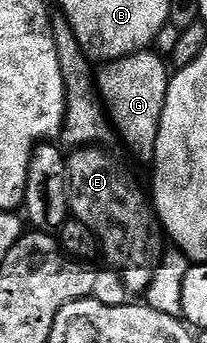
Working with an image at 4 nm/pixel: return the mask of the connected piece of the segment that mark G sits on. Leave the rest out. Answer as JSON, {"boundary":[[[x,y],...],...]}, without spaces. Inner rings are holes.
{"boundary":[[[150,50],[139,51],[135,55],[126,55],[124,59],[116,59],[108,62],[107,67],[97,75],[97,86],[99,97],[103,100],[103,106],[107,108],[107,114],[113,124],[117,135],[127,142],[127,147],[139,159],[154,160],[155,146],[157,145],[157,133],[161,125],[161,113],[165,109],[165,97],[167,96],[167,85],[169,82],[169,67],[157,56],[151,55]]]}

